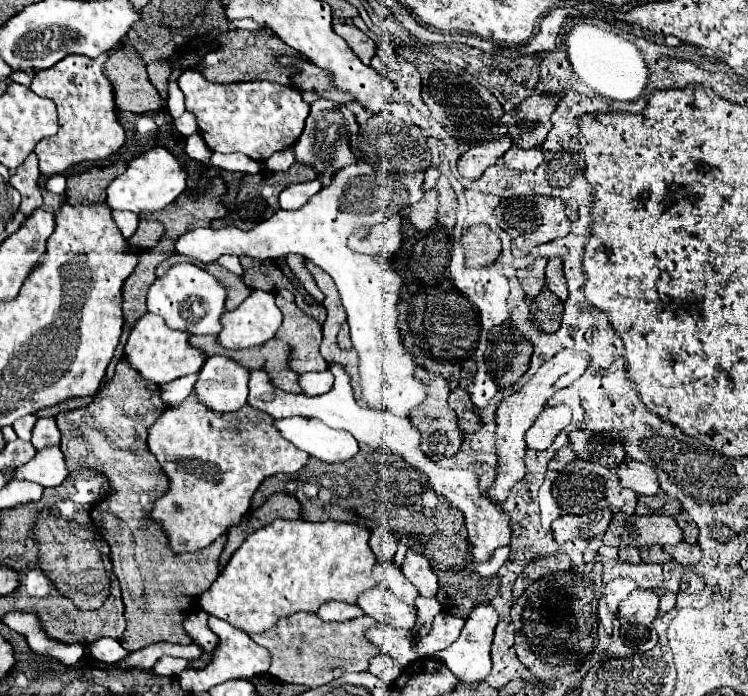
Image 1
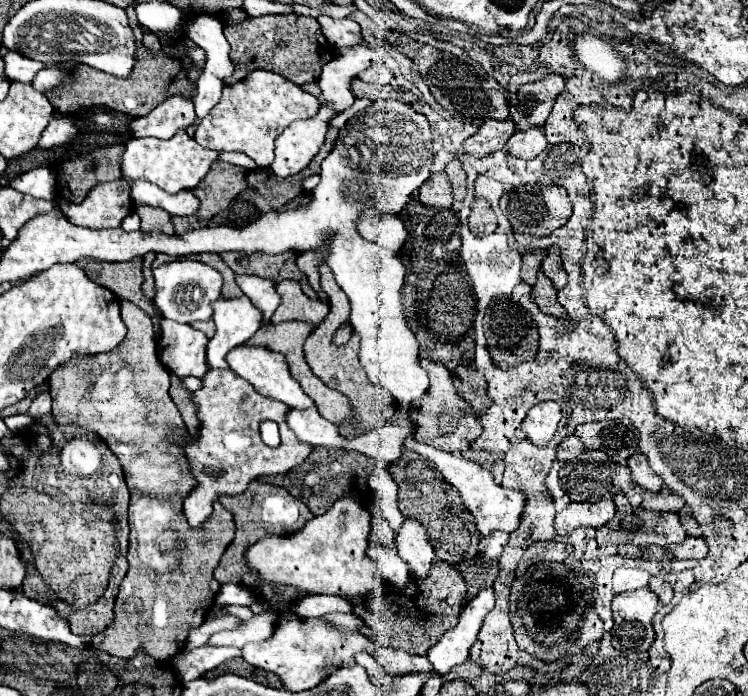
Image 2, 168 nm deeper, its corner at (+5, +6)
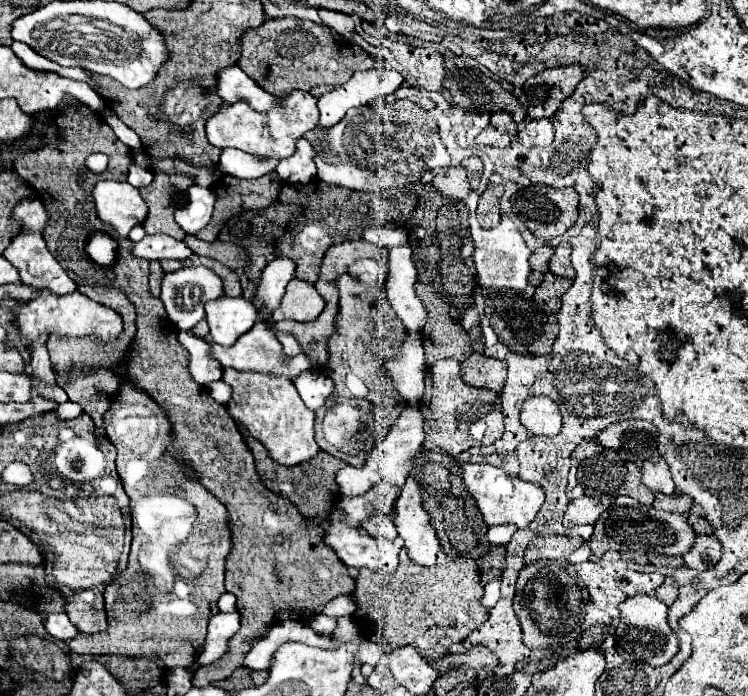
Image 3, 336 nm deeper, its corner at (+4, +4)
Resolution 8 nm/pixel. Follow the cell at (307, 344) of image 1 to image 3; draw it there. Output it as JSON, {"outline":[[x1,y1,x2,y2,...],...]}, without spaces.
{"outline":[[293,278,293,282,289,282,287,292,281,300,281,306,273,312,273,320,279,322,289,318,297,322,309,322,323,312,323,306,325,302,315,290,315,286,307,284,305,280]]}

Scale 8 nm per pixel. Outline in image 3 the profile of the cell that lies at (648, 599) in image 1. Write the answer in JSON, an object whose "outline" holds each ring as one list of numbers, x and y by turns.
{"outline":[[635,594,619,604,621,622,615,630,615,648,629,648,629,650,617,650,623,654,631,654,635,660,641,660,651,666,667,664,679,650,677,636,667,624,667,606,649,594]]}

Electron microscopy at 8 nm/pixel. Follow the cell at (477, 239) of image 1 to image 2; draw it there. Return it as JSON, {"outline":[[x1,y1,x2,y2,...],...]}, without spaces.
{"outline":[[476,198,472,202,472,214,468,218,468,224,470,224,472,234,492,234,498,226,498,220,490,204,486,200]]}

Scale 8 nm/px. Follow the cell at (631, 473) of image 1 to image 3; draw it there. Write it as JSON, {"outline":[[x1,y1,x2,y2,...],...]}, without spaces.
{"outline":[[653,456,649,460,645,460,643,464,643,476,641,482,653,490,653,492,661,492,661,494,671,494,675,484,671,480,671,472,667,462,661,456]]}

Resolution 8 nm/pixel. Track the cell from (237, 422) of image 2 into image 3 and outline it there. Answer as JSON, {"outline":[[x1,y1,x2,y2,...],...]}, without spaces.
{"outline":[[225,368,223,382,233,388,231,400,227,402,231,418,235,418,235,422,245,428,251,438,259,440,267,448,269,458,273,458,277,464,297,466,319,452,319,446,313,436,315,414,311,410,305,410,305,404,291,380,283,376,251,374]]}

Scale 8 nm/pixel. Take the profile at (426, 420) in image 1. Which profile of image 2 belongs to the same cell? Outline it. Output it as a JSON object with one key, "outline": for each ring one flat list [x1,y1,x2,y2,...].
{"outline":[[422,360,422,368,430,376,430,388,428,392,420,398,420,406,412,406,410,418,416,424,414,440,434,446,444,452,464,452,470,448,470,444,480,436,482,424,480,424,480,414,474,412,474,408,462,400,452,384,452,374,448,372,446,366,430,360]]}

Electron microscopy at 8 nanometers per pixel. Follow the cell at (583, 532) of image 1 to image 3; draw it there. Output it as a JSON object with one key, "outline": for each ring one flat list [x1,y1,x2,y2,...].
{"outline":[[581,496,581,498,571,500,569,506,567,506,567,512,563,516,563,526,565,528,573,528,573,526,579,526,579,524,595,524,599,520,601,512,611,504,609,500,613,500,613,498,607,498,607,502,601,502,601,500,603,498,591,498,591,496]]}

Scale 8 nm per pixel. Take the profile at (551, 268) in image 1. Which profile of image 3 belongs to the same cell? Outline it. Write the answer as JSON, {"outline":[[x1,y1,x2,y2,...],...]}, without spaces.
{"outline":[[561,242,559,246,555,246,555,254,549,260,549,270,555,276,559,276,559,278,573,280,575,278,575,270,573,270,573,266,569,262,569,254,571,254,571,246,567,242]]}

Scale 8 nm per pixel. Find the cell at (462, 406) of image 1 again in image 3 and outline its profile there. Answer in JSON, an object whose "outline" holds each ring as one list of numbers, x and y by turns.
{"outline":[[473,352,467,360,461,362,461,378,475,388,487,388,499,394,505,386,507,366,503,360,487,358,483,354]]}

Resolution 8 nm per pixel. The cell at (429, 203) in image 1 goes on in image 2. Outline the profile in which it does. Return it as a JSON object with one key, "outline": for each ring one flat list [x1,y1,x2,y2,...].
{"outline":[[446,172,432,174,420,186,420,202,426,206,436,206,436,208,450,208,452,206,452,202,454,202,452,184,450,184]]}

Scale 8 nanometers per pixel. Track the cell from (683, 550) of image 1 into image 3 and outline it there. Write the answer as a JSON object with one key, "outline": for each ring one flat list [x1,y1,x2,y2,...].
{"outline":[[697,536,695,544,683,554,685,566,693,570,709,570,721,558,721,544,713,536]]}

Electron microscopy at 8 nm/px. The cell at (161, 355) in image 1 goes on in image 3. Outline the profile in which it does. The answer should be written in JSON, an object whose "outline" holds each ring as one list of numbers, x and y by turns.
{"outline":[[177,332,177,340,189,352,189,372,193,380,207,386,215,380,221,380,223,366,211,356,211,344,205,338,195,336,193,332]]}

